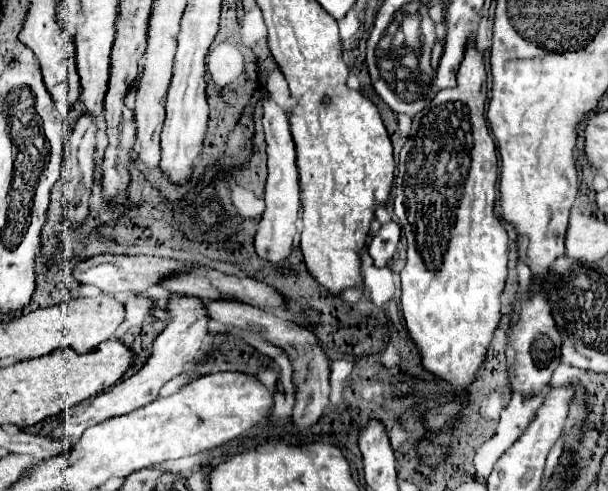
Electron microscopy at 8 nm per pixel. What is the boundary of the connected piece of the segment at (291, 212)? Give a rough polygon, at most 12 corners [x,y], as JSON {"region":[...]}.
{"region":[[263,105],[269,177],[257,255],[279,263],[297,233],[299,173],[285,111]]}

